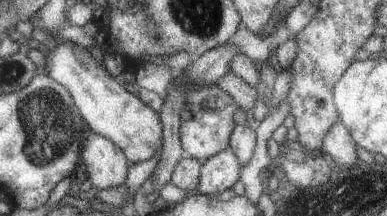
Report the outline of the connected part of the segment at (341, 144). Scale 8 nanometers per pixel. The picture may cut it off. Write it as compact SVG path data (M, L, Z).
M338 120L330 127L322 141L323 150L340 165L354 165L360 159L357 154L357 143L352 139L348 128Z

